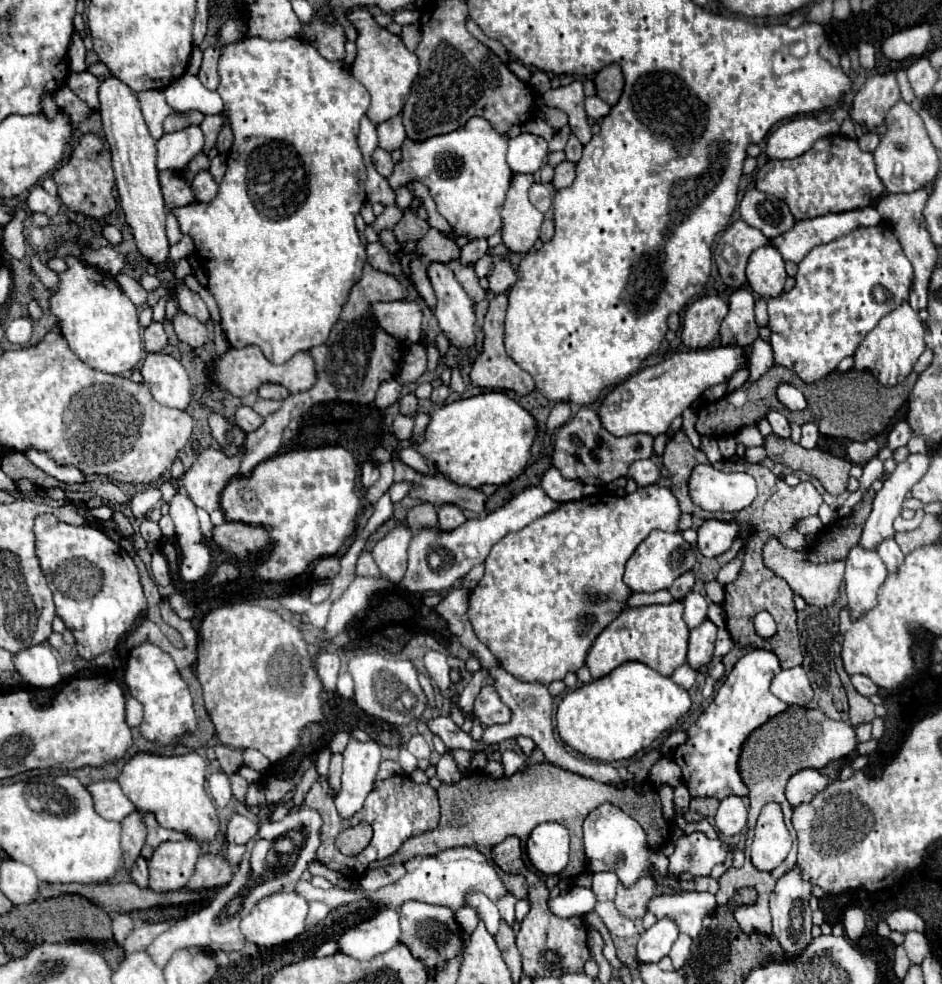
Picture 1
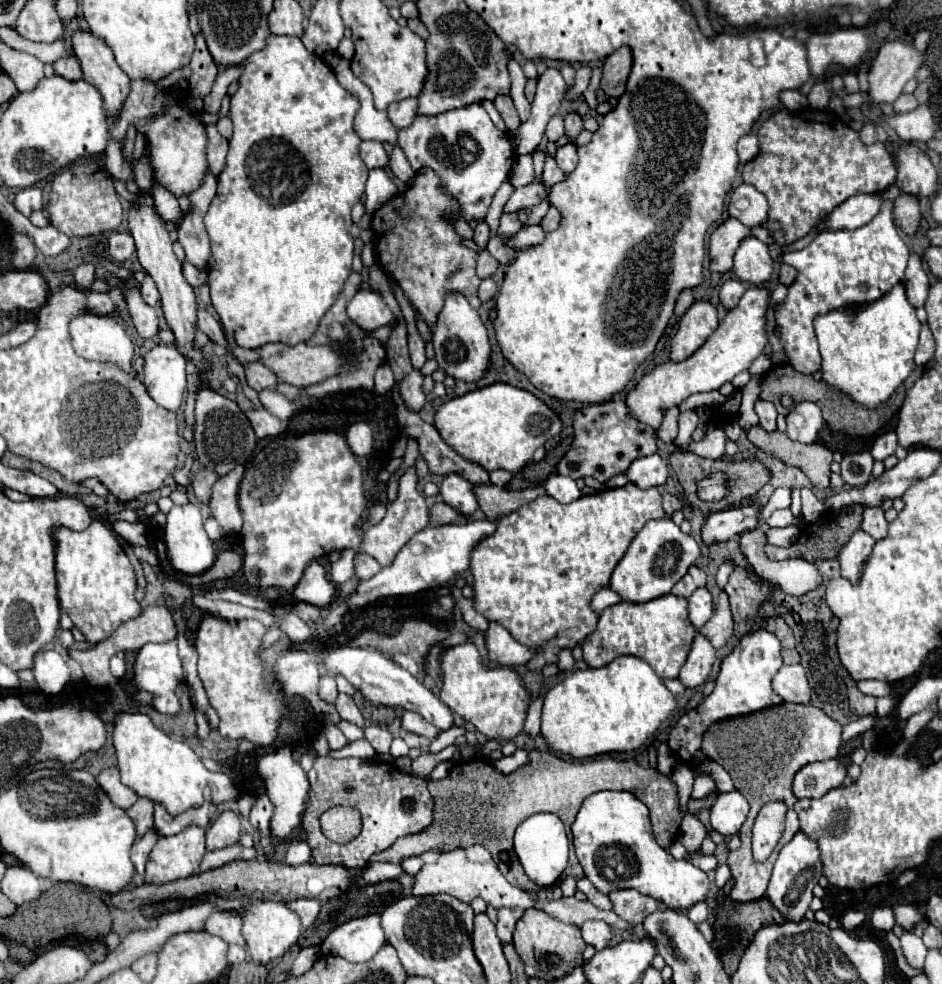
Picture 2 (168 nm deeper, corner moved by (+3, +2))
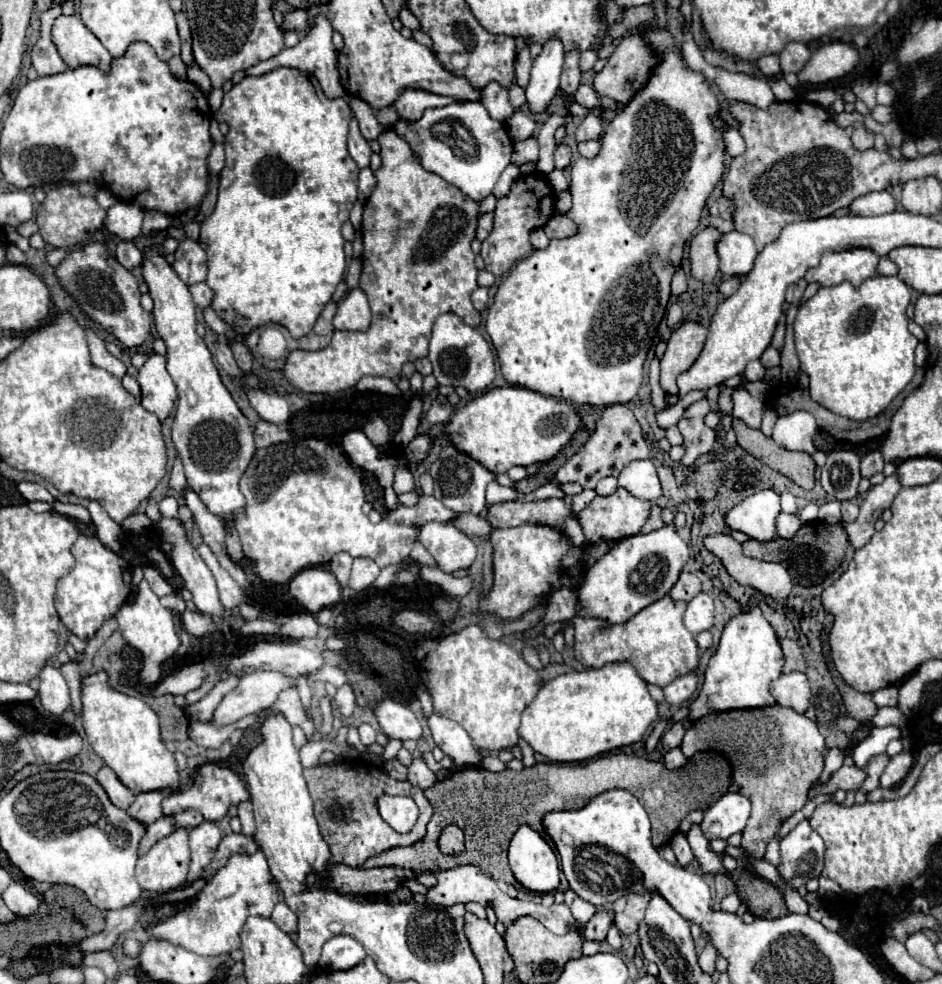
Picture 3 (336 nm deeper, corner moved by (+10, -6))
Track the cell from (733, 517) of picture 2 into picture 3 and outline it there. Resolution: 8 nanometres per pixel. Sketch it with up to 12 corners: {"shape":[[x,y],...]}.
{"shape":[[758,490],[726,514],[754,540],[778,536],[780,494]]}

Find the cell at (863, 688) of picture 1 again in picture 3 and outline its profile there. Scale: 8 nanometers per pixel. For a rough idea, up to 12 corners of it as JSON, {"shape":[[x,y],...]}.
{"shape":[[896,686],[880,688],[872,694],[878,708],[898,704]]}

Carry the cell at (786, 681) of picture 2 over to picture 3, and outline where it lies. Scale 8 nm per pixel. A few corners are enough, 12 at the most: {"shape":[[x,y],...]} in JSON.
{"shape":[[804,672],[782,674],[770,684],[780,706],[804,714],[810,684]]}

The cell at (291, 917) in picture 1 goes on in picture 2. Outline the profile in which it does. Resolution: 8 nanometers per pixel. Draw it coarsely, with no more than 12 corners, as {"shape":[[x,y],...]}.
{"shape":[[253,902],[243,938],[257,964],[281,958],[301,936],[285,902]]}

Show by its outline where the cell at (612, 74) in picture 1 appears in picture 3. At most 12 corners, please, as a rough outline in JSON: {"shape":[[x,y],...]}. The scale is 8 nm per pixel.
{"shape":[[642,32],[622,38],[594,90],[628,104],[660,58]]}

